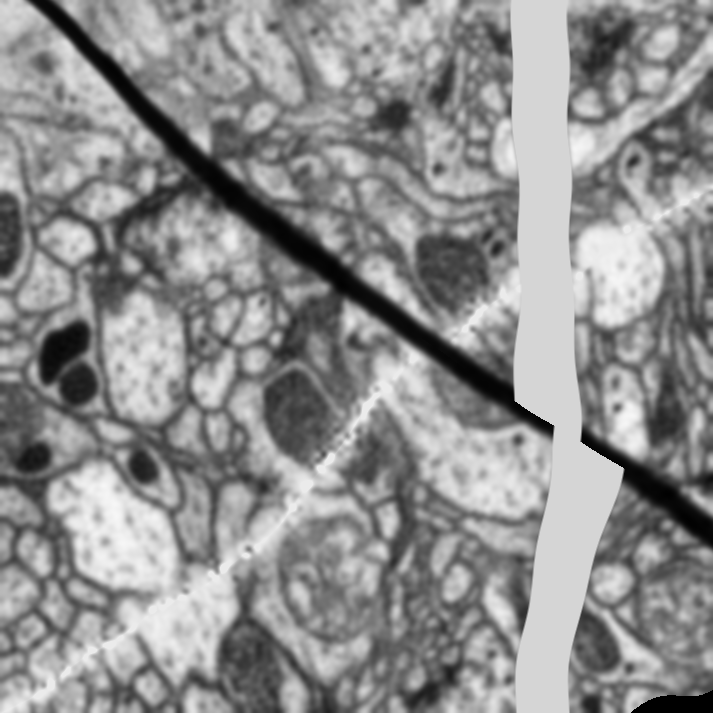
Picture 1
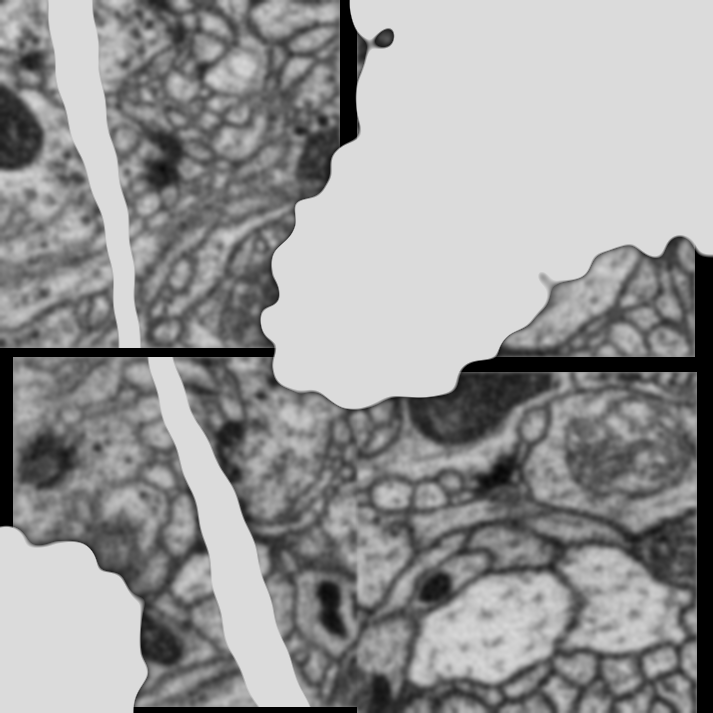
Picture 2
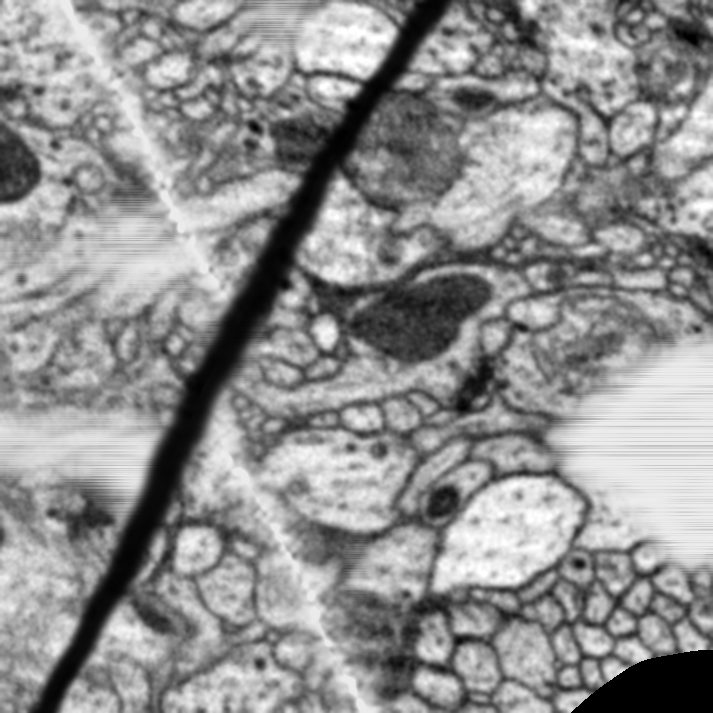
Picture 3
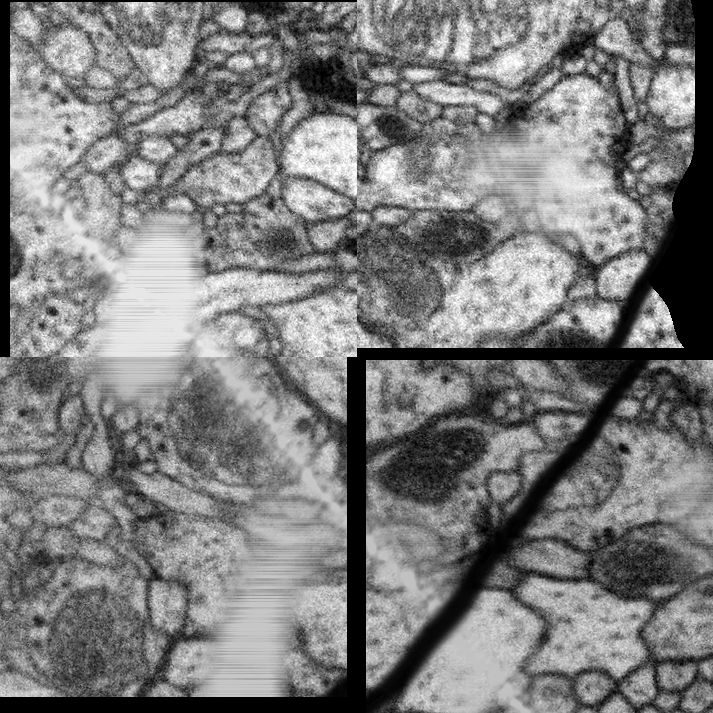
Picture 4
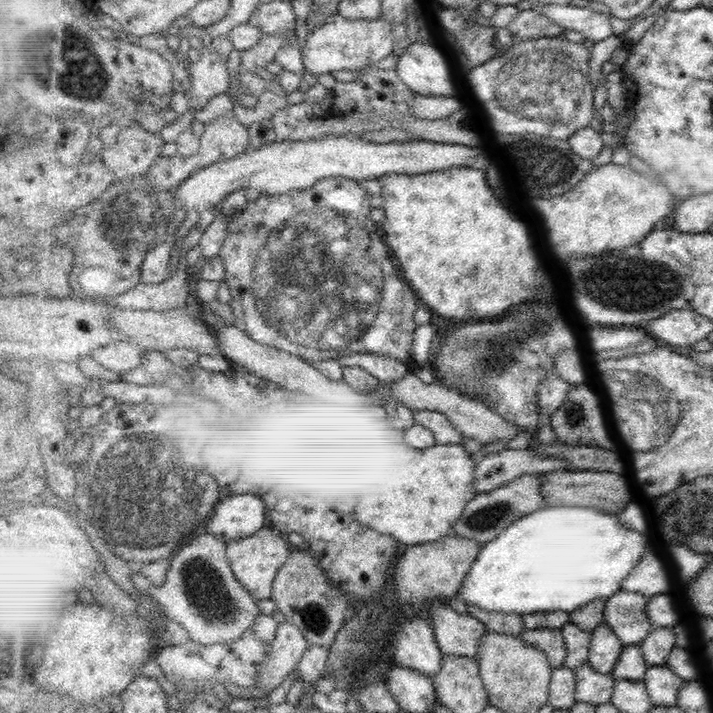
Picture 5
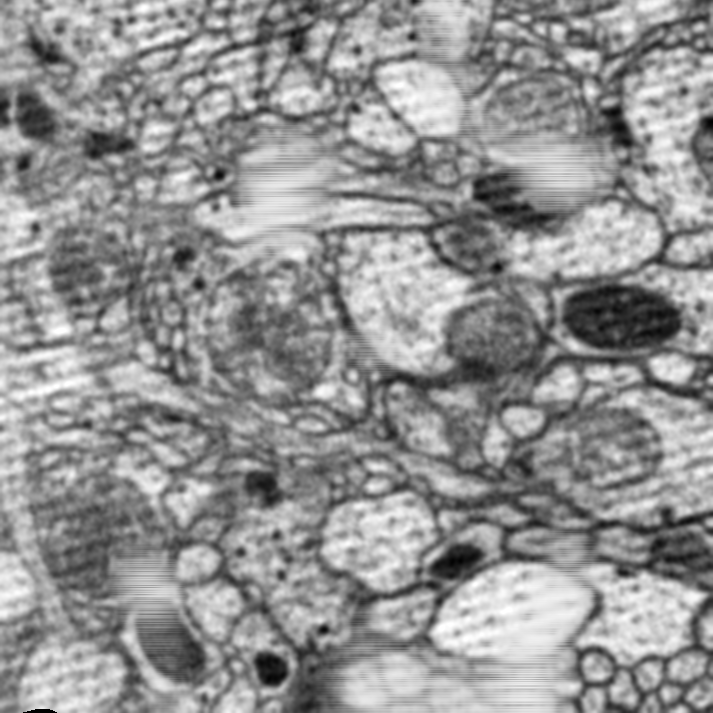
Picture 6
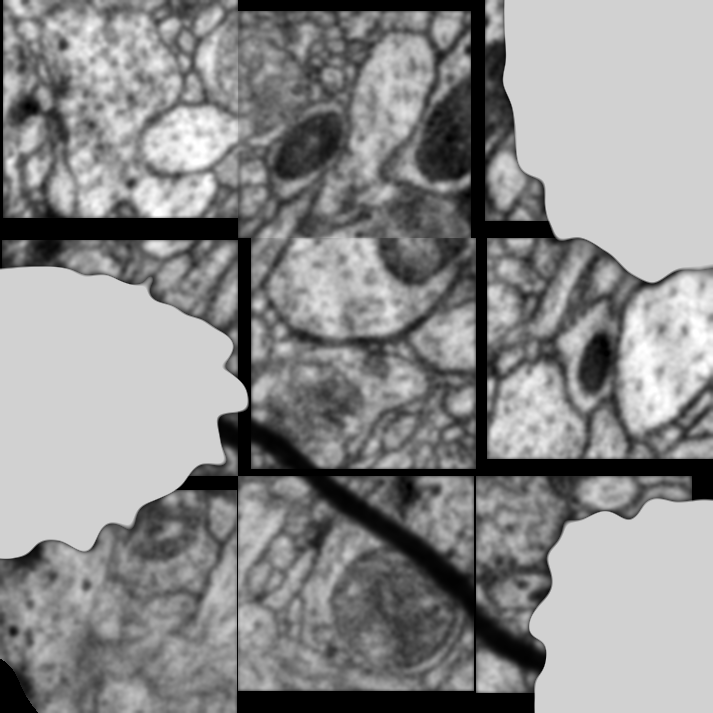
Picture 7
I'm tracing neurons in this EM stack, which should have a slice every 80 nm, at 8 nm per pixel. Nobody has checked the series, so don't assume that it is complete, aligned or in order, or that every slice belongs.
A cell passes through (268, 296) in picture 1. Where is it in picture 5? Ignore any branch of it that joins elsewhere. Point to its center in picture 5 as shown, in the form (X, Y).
(387, 369)

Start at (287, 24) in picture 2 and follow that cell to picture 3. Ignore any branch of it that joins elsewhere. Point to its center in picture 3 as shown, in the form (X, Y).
(213, 3)

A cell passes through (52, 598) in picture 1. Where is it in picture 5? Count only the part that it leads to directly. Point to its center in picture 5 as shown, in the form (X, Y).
(551, 641)

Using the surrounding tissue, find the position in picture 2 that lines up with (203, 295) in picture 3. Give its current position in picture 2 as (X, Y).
(189, 267)

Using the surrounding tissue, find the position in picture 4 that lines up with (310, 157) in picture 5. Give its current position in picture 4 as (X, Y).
(211, 293)

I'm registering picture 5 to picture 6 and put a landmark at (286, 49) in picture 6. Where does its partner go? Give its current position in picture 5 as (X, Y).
(330, 0)

